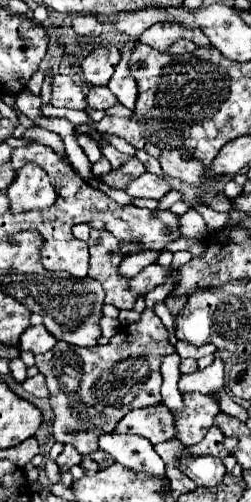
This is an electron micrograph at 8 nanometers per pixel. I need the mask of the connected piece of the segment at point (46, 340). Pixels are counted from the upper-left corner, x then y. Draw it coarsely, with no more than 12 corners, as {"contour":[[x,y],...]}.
{"contour":[[43,325],[21,335],[19,349],[33,355],[49,351],[55,339]]}

